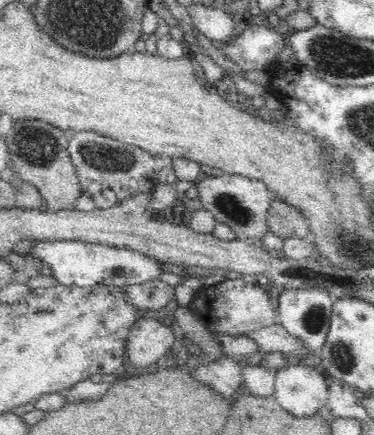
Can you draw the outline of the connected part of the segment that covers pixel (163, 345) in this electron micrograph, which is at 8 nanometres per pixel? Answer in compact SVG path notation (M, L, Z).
M141 318L130 328L126 353L138 372L151 370L163 356L171 355L173 331L155 319Z

